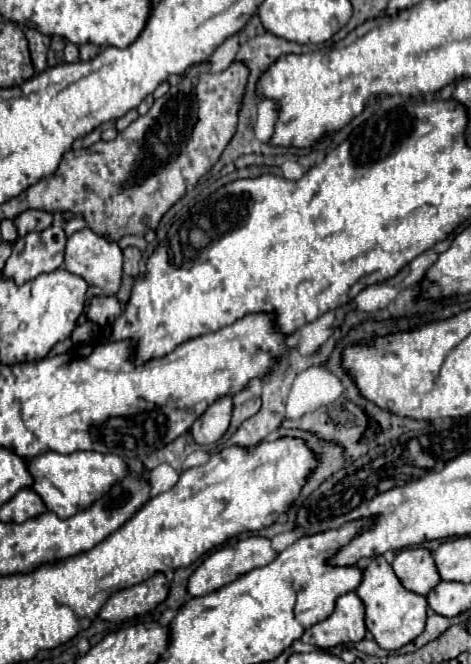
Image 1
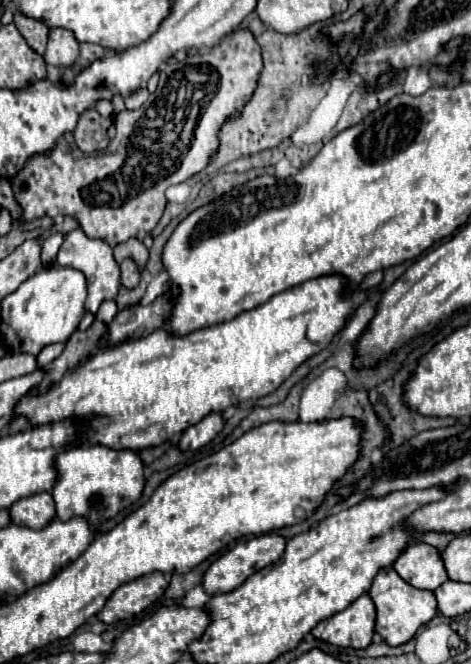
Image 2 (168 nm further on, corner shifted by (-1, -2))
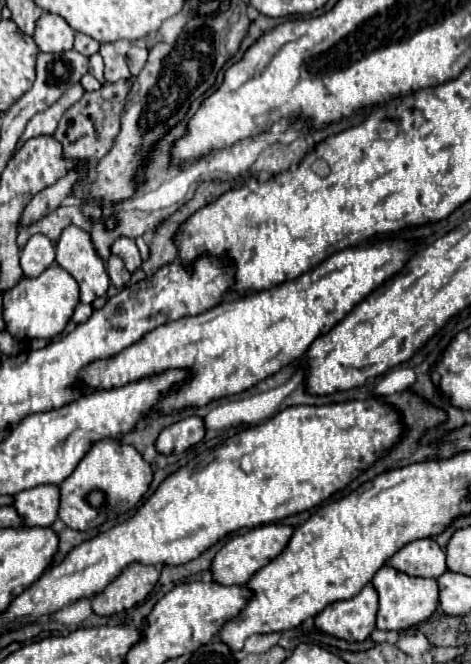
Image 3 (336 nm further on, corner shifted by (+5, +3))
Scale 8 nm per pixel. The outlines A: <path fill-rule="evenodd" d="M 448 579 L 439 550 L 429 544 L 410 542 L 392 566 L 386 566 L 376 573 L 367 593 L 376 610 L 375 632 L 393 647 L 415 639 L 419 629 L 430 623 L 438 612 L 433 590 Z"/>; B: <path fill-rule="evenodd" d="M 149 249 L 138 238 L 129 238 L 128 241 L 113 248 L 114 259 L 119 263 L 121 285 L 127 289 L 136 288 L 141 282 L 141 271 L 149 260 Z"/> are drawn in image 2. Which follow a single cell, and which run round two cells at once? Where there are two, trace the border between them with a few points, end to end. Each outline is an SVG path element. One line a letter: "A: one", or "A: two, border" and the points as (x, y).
A: two, border (392, 566), (411, 585), (419, 589), (430, 589), (432, 591)
B: two, border (119, 263), (124, 258), (129, 257), (135, 261), (141, 270)

